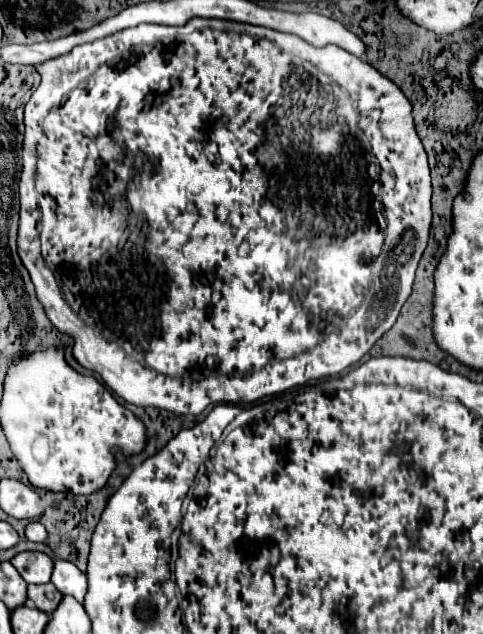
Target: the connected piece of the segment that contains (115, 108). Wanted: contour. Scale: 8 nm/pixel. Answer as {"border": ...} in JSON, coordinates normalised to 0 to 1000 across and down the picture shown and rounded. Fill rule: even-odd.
{"border":[[[402,28],[381,44],[377,41],[352,44],[352,41],[327,41],[327,38],[290,38],[282,44],[265,44],[265,47],[228,54],[228,57],[207,60],[199,66],[157,73],[141,85],[128,85],[124,91],[108,91],[99,98],[87,98],[83,104],[75,104],[75,110],[85,120],[85,131],[79,142],[66,148],[54,170],[50,170],[54,211],[50,211],[50,233],[46,233],[50,268],[46,268],[46,281],[41,281],[37,401],[41,401],[54,426],[62,429],[62,438],[75,451],[79,473],[91,479],[104,508],[124,524],[137,524],[153,533],[153,552],[149,552],[153,565],[174,580],[203,587],[215,596],[215,603],[253,631],[273,634],[282,640],[323,640],[323,644],[352,647],[360,653],[402,653],[406,656],[435,637],[526,634],[526,631],[547,628],[555,621],[576,621],[576,618],[588,618],[596,612],[621,609],[638,599],[658,599],[658,596],[671,596],[671,593],[696,593],[708,584],[716,584],[720,577],[737,574],[778,543],[778,536],[812,517],[812,511],[820,508],[820,502],[828,495],[832,479],[841,476],[841,470],[853,461],[857,429],[861,429],[870,404],[882,391],[890,350],[894,350],[894,334],[890,334],[894,290],[890,290],[890,265],[886,265],[882,240],[874,233],[874,224],[870,224],[861,205],[841,205],[841,196],[820,196],[820,177],[849,174],[849,183],[853,183],[853,164],[832,148],[832,142],[816,129],[807,129],[799,120],[791,120],[774,104],[766,104],[758,95],[737,91],[735,87],[700,73],[679,71],[663,76],[663,110],[679,110],[679,117],[687,117],[687,123],[696,123],[696,129],[704,129],[704,136],[683,120],[663,114],[650,101],[592,82],[567,63],[567,57],[600,57],[600,54],[567,50],[567,47],[555,47],[555,44],[530,44],[530,41],[513,41],[513,38],[493,38],[493,35],[472,35],[472,32],[422,32],[422,28]]]}

